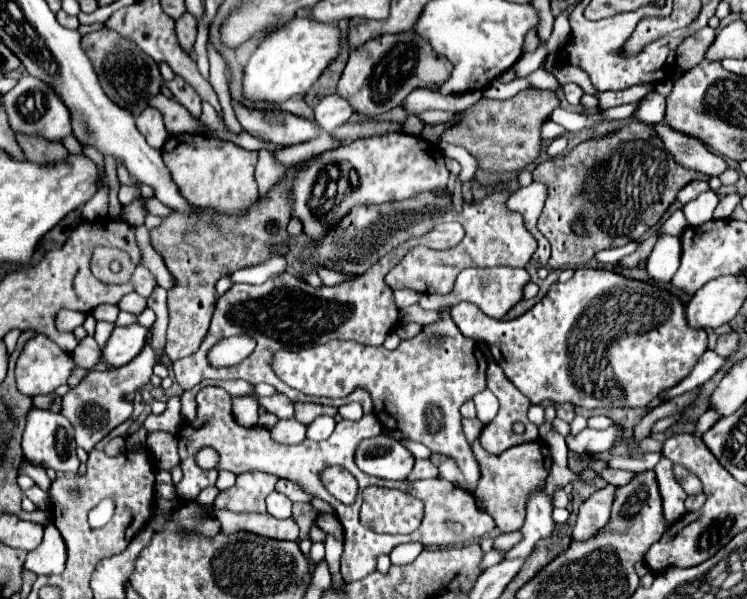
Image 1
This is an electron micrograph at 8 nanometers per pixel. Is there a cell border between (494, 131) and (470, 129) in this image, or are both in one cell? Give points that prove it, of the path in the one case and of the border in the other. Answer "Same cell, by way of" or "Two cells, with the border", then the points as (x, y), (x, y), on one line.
Same cell, by way of (482, 129)

